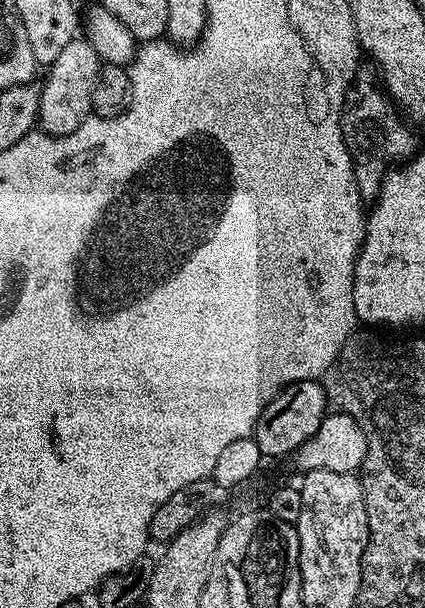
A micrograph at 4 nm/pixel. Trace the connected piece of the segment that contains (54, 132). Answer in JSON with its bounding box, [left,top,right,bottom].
[38,36,102,136]

